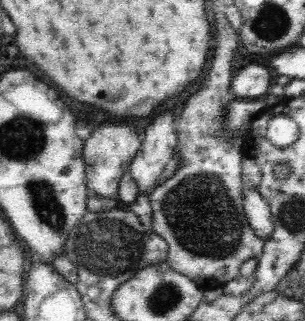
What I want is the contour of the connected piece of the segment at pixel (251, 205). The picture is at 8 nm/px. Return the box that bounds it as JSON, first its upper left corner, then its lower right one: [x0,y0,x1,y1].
[243,183,274,239]

